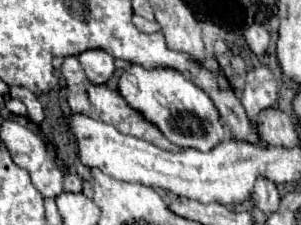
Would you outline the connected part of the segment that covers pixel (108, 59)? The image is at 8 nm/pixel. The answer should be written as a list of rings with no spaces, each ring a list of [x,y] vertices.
[[[86,50],[78,56],[86,76],[94,84],[104,84],[114,74],[114,58],[104,50]]]

